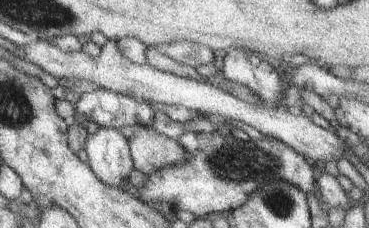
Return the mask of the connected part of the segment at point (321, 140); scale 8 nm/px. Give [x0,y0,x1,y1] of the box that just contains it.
[17,39,352,162]

